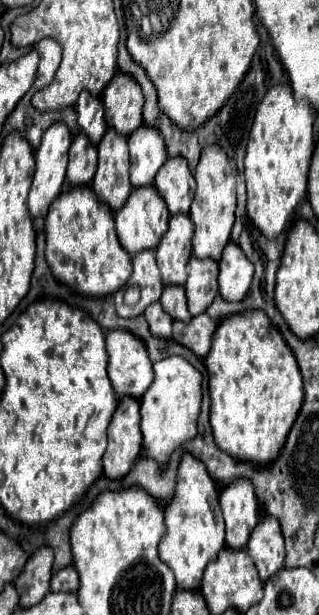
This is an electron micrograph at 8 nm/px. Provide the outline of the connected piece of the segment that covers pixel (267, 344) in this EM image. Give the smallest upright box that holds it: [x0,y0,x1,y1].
[205,311,303,465]

